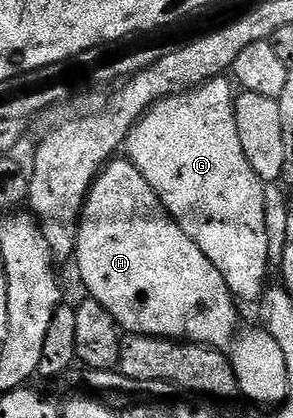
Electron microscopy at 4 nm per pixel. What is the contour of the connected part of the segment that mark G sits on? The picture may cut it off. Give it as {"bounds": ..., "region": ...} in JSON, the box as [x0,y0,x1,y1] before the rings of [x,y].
{"bounds":[128,81,270,302],"region":[[[208,81],[199,89],[153,106],[128,138],[128,160],[144,175],[184,235],[224,275],[224,283],[235,298],[239,302],[254,301],[266,285],[270,260],[266,189],[252,171],[244,147],[240,147],[234,110],[236,89],[227,81]]]}

